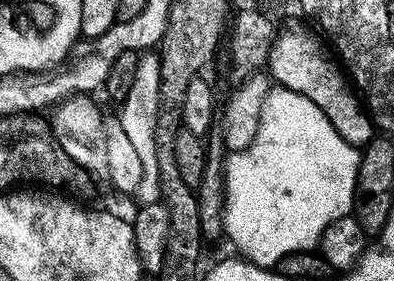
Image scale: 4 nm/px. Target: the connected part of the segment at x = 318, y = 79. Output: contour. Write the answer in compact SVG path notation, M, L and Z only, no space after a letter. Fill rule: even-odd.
M283 32L273 44L268 69L273 80L281 88L290 89L294 93L304 95L312 103L316 103L316 107L320 107L320 111L324 111L324 115L332 119L332 127L349 145L366 147L375 140L375 118L368 112L363 98L361 96L358 98L346 86L344 78L338 77L335 81L330 81L330 65L326 62L325 55L320 50L314 49L313 43L304 34L284 34Z

